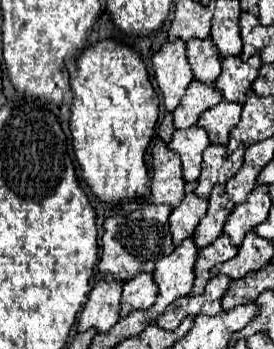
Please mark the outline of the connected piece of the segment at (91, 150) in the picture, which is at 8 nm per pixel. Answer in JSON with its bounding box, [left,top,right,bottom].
[68,40,158,206]

